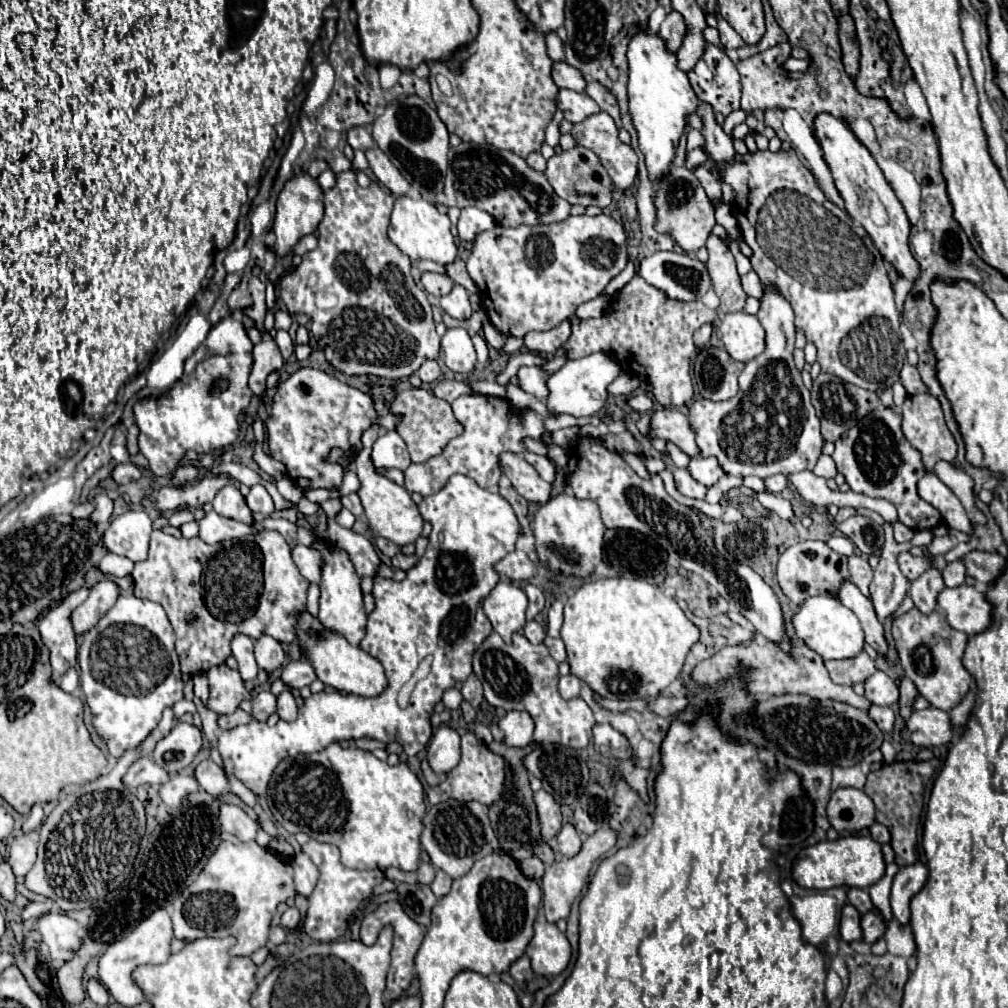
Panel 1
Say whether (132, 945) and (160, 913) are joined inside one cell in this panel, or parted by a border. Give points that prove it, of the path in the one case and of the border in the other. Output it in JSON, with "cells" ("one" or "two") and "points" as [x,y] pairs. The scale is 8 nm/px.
{"cells":"one","points":[[145,932]]}

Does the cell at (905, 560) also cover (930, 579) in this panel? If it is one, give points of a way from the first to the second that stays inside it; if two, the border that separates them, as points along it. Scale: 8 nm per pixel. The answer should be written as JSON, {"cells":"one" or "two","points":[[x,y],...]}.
{"cells":"two","points":[[910,581],[913,581],[915,580],[915,578],[918,578],[923,572],[925,572],[926,569],[932,568]]}

